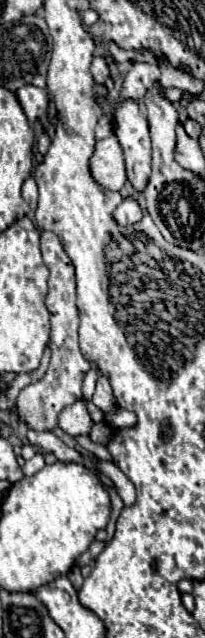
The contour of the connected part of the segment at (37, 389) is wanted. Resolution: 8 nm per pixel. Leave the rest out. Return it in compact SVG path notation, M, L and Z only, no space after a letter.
M41 231L41 255L49 269L49 291L45 297L45 307L49 311L51 321L51 363L43 379L27 385L21 389L17 397L17 413L19 419L35 431L53 431L57 427L59 413L81 399L81 385L91 369L91 363L83 359L77 343L77 329L79 329L79 311L75 305L75 269L69 255L63 249L61 239L55 233Z

